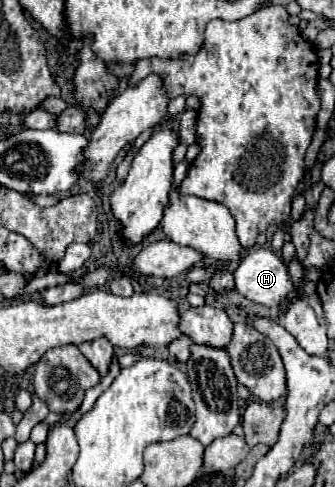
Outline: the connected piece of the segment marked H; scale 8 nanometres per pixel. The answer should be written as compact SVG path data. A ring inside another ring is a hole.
M269 248L249 252L233 272L235 290L255 304L277 308L293 292L283 260Z

